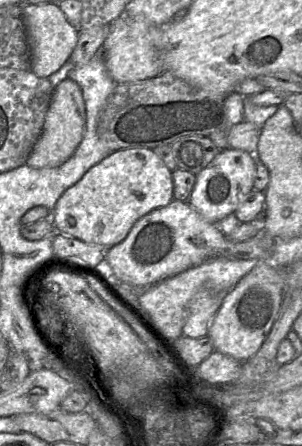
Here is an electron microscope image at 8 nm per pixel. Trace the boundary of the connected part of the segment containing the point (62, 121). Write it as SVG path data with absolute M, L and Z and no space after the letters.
M65 78L53 87L41 134L34 144L26 164L32 168L53 168L62 165L79 146L86 124L86 109L79 85Z

